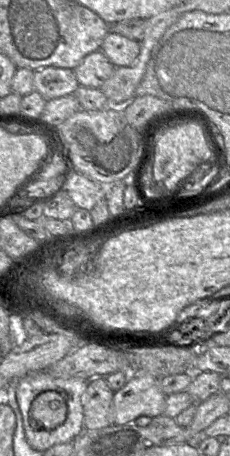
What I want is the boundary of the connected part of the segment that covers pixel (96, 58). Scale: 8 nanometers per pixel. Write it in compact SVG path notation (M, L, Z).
M98 50L88 54L73 70L79 85L100 88L111 77L115 66Z

